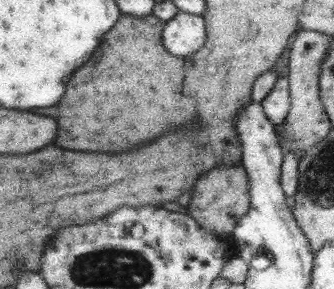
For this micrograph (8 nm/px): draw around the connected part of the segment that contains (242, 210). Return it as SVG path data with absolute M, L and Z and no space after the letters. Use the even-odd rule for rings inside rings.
M242 163L223 165L211 169L199 178L191 189L191 199L184 211L196 219L205 230L213 230L217 234L232 234L237 221L251 208L248 191L249 177Z

